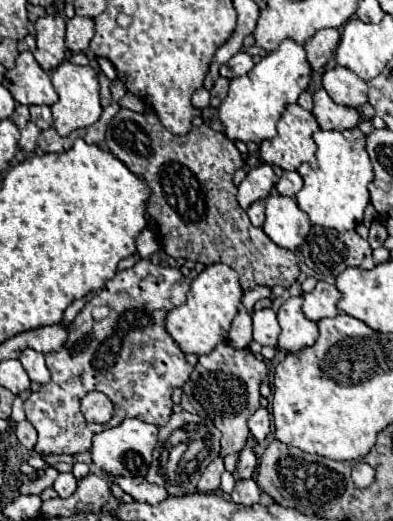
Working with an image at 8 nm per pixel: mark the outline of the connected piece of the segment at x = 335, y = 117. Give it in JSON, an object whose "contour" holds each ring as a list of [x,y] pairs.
{"contour":[[[325,89],[315,91],[313,101],[315,101],[313,115],[317,117],[321,129],[351,129],[361,121],[357,109],[333,103],[331,97],[325,93]]]}

